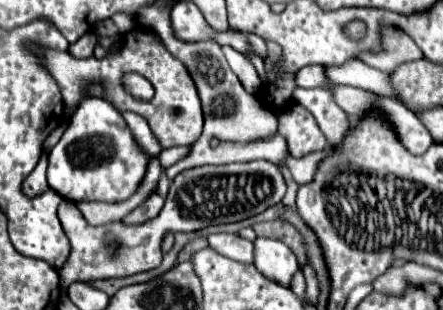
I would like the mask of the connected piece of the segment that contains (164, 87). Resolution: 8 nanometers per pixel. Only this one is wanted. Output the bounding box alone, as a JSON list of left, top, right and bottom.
[26,29,204,147]

